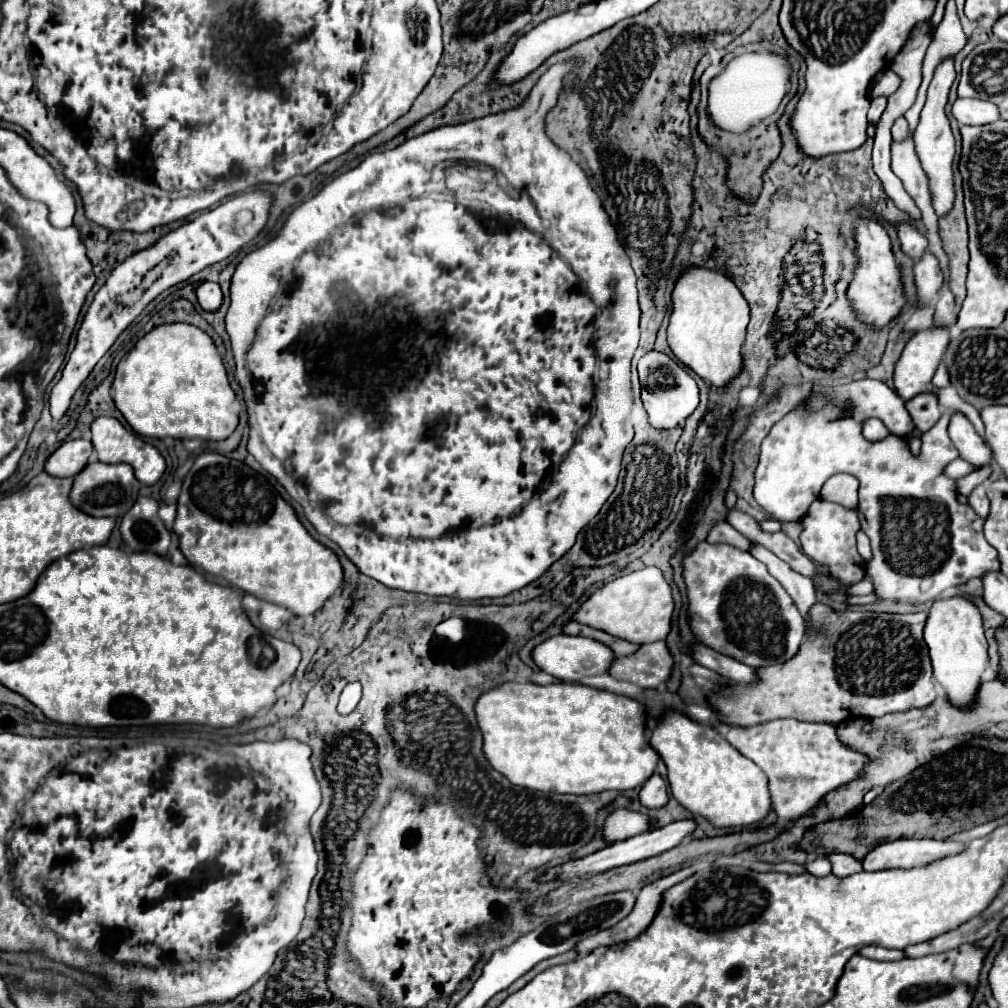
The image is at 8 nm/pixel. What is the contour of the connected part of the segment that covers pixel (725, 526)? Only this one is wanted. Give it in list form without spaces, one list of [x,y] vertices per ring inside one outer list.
[[[721,521],[719,525],[713,525],[713,529],[707,535],[709,543],[729,543],[737,549],[747,551],[747,537],[741,535],[737,529],[733,529],[727,521]]]

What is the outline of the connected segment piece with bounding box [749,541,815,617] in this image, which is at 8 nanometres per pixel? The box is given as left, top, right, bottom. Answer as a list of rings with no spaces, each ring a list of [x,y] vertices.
[[[751,541],[749,553],[757,561],[761,561],[761,563],[767,565],[767,569],[771,571],[771,575],[783,585],[783,589],[789,593],[789,597],[795,601],[797,609],[805,617],[807,609],[815,603],[815,587],[813,587],[813,581],[807,579],[801,573],[795,573],[785,561],[781,561],[777,555],[773,555],[767,547],[763,547],[759,543],[753,543]]]

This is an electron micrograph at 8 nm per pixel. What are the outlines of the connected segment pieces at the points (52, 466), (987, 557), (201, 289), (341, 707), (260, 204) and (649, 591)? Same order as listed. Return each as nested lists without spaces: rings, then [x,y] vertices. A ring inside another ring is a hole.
[[[75,439],[65,441],[59,449],[55,449],[45,461],[45,471],[53,477],[75,477],[87,463],[93,453],[91,441]]]
[[[831,405],[827,407],[827,411],[819,411],[819,415],[807,415],[807,419],[799,419],[799,415],[785,415],[779,423],[773,425],[773,429],[769,431],[769,435],[763,439],[763,445],[761,445],[761,457],[759,457],[759,465],[757,465],[757,471],[755,471],[755,501],[777,521],[799,521],[809,505],[819,499],[819,491],[823,487],[831,473],[849,473],[853,477],[859,479],[859,521],[861,521],[861,529],[869,535],[871,539],[871,549],[873,549],[873,557],[871,561],[867,561],[867,567],[865,567],[865,575],[871,579],[873,583],[873,589],[875,589],[875,597],[881,599],[881,601],[903,601],[903,603],[925,603],[925,601],[933,601],[937,599],[945,589],[949,587],[957,587],[957,585],[963,585],[965,581],[973,579],[973,577],[981,577],[983,571],[999,571],[999,561],[997,561],[997,555],[995,555],[995,549],[987,543],[987,539],[983,537],[983,519],[969,507],[969,505],[963,505],[959,501],[959,493],[957,493],[957,485],[953,479],[949,479],[943,469],[959,455],[957,449],[953,447],[949,435],[947,435],[947,423],[949,423],[949,417],[951,413],[943,413],[943,417],[939,419],[939,423],[921,435],[921,453],[919,455],[913,455],[909,451],[909,445],[903,441],[903,437],[897,437],[897,435],[887,435],[885,439],[881,441],[867,441],[861,433],[862,422],[865,419],[855,419],[851,415],[845,415],[845,411],[835,411],[837,405]]]
[[[203,281],[197,287],[197,299],[199,299],[199,305],[205,311],[217,311],[219,305],[221,305],[221,289],[219,289],[219,283]]]
[[[349,683],[349,685],[343,689],[343,693],[341,693],[337,711],[339,711],[341,715],[349,715],[349,713],[357,707],[359,699],[361,699],[361,685],[359,685],[359,683]]]
[[[257,189],[243,195],[233,195],[215,209],[209,209],[199,217],[195,217],[193,221],[183,223],[179,229],[169,231],[155,245],[121,261],[115,267],[115,271],[111,271],[105,285],[95,293],[95,299],[87,309],[79,327],[75,349],[67,365],[63,367],[63,375],[59,383],[51,391],[49,405],[53,419],[59,421],[63,417],[63,413],[71,403],[73,393],[87,379],[91,365],[97,363],[93,359],[101,359],[107,353],[107,349],[113,345],[113,341],[121,335],[121,331],[128,327],[159,293],[181,281],[187,281],[191,275],[199,273],[201,269],[227,259],[231,253],[239,251],[245,243],[249,243],[265,227],[269,205],[271,205],[271,195],[267,191]],[[239,211],[251,211],[253,219],[247,225],[237,225],[235,215]]]
[[[645,567],[601,585],[573,613],[571,619],[601,629],[613,637],[641,645],[651,643],[655,639],[665,639],[671,629],[671,615],[673,615],[673,597],[669,583],[663,579],[657,567]]]

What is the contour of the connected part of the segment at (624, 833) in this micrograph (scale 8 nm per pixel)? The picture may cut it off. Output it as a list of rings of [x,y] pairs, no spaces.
[[[615,809],[611,815],[607,815],[603,823],[603,839],[607,843],[617,843],[647,833],[655,827],[657,827],[657,819],[647,813],[639,813],[631,809]]]

